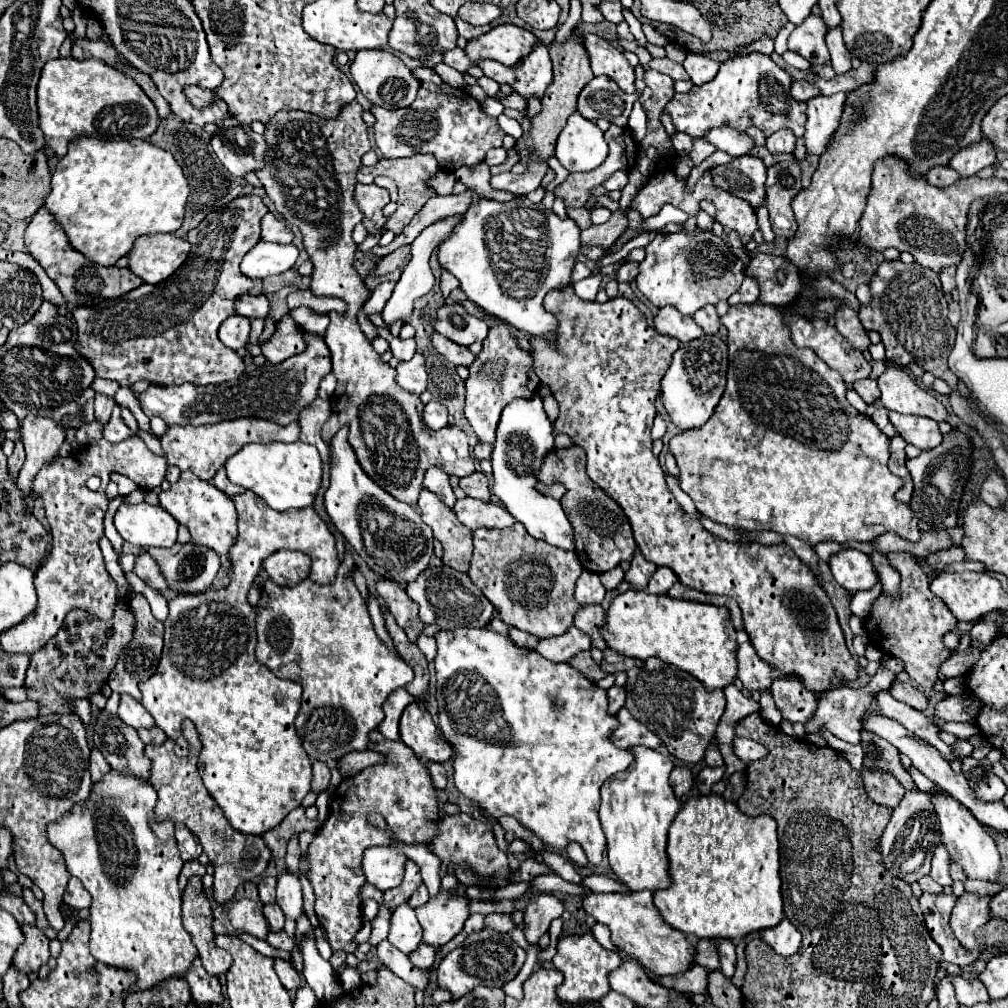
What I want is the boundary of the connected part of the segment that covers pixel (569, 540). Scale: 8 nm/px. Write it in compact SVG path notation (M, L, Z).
M538 395L530 397L530 399L512 399L502 415L500 415L500 423L498 423L498 429L496 429L496 443L494 443L494 453L492 453L492 467L494 467L494 495L504 503L504 507L510 511L510 515L522 523L526 527L526 531L536 537L536 539L542 539L558 549L564 549L564 551L574 551L574 535L572 535L572 527L562 511L562 505L560 501L552 499L552 497L546 497L542 493L538 493L534 489L534 483L536 483L536 475L534 471L538 471L542 459L546 457L546 451L550 451L550 447L554 447L554 429L546 417L546 411L542 407L542 399Z

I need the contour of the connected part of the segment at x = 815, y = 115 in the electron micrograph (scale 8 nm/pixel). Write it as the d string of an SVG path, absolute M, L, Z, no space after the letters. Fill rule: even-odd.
M834 93L830 97L820 95L808 101L808 123L804 133L806 153L822 155L828 149L832 135L840 125L844 103L846 93Z

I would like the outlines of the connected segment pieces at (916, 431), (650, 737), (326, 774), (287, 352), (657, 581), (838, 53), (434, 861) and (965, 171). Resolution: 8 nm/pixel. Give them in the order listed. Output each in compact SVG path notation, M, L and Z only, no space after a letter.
M890 411L890 421L896 427L896 431L904 437L906 443L912 443L922 451L938 447L942 443L942 433L938 429L938 423L934 423L932 419L898 415L896 411Z
M622 707L616 717L620 721L620 727L618 727L618 731L614 731L614 737L610 737L616 743L616 747L630 749L630 747L636 747L636 745L644 745L644 747L656 749L660 745L658 735L652 733L638 719L634 719L626 707Z
M316 761L314 763L314 779L312 779L312 789L322 793L330 783L330 769L326 763L322 761Z
M286 315L276 325L276 331L270 337L270 341L262 343L260 349L270 363L282 363L284 359L298 355L306 349L302 329L296 325L296 321L290 315Z
M658 567L656 573L648 581L648 593L664 595L668 591L668 587L674 585L674 581L678 581L676 575L674 575L674 571L668 571L666 567Z
M828 31L826 35L826 43L828 43L828 49L830 49L830 65L834 67L834 73L836 75L844 75L846 71L852 69L850 65L850 53L842 41L842 31Z
M394 843L396 849L402 849L408 859L412 859L418 867L420 867L420 875L422 875L422 883L428 887L430 895L438 895L440 891L440 865L442 861L426 847L426 845L410 845L406 847L404 843Z
M982 137L982 141L976 141L964 149L960 149L952 159L950 159L950 167L954 171L958 171L962 177L970 177L974 173L978 173L984 167L990 167L996 163L996 153L994 153L994 145Z

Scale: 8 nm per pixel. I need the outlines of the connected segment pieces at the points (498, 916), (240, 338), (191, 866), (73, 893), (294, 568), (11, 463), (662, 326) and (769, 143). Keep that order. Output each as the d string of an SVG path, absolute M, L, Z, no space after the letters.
M492 913L492 915L486 915L486 925L488 927L494 927L498 931L506 931L506 933L510 933L516 927L514 921L512 921L512 915L508 915L508 913Z
M232 315L230 319L226 319L218 331L222 343L234 351L242 349L248 343L248 335L250 335L250 321L240 315Z
M196 859L186 861L184 867L182 867L182 873L180 873L180 887L182 889L186 887L186 881L188 881L190 875L204 875L204 873L206 873L206 867L200 861L196 861Z
M72 877L64 895L64 903L72 909L82 909L82 907L90 907L90 893L84 889L84 885Z
M280 549L262 563L266 575L278 585L298 585L310 575L310 557L302 551Z
M18 441L18 443L16 443L16 449L14 449L14 455L8 457L8 473L10 473L12 481L18 477L20 469L22 469L22 463L24 463L24 459L26 459L26 453L20 451L20 445L22 445L22 443Z
M666 305L662 307L654 317L654 327L662 335L676 337L678 341L686 343L692 339L698 339L702 335L702 329L694 323L692 317L684 317L676 311L676 307Z
M776 131L774 135L770 135L766 139L766 149L774 155L778 153L792 153L794 151L794 145L796 145L796 139L794 139L794 133L792 131Z

